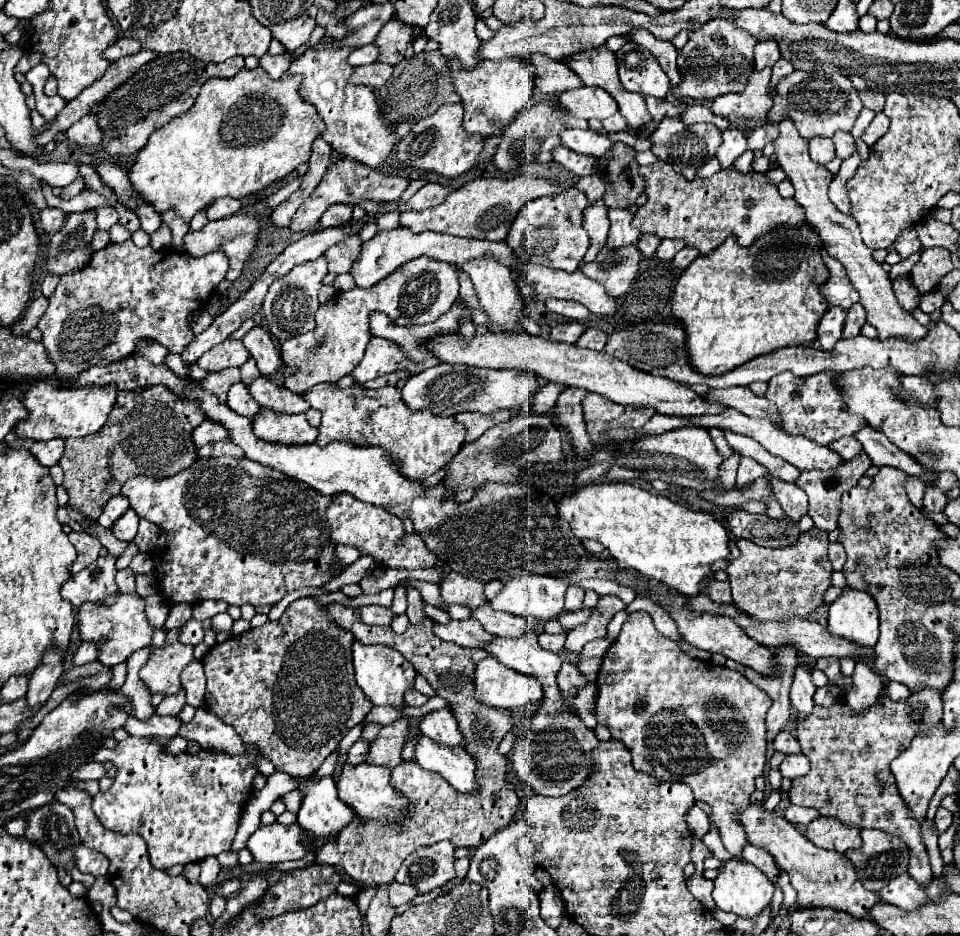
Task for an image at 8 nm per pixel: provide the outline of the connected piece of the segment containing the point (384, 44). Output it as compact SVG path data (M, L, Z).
M391 19L375 39L375 43L381 47L379 61L387 65L401 63L405 57L405 45L411 41L411 33L411 25L405 25L399 19Z

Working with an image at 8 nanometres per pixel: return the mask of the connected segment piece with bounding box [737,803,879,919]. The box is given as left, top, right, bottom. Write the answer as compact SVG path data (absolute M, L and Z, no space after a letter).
M751 803L749 807L737 811L737 821L745 827L747 841L769 851L775 857L777 865L789 873L791 885L799 893L797 903L839 909L839 911L851 913L857 919L863 919L865 915L869 915L869 909L879 901L877 895L863 889L861 881L857 879L853 871L853 865L841 853L833 853L833 851L815 847L799 829L795 829L779 813L775 811L769 813L765 811L763 805Z

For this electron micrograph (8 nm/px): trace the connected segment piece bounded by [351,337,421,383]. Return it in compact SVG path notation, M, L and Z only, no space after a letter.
M371 337L365 357L361 365L357 365L357 369L351 373L351 377L355 377L357 383L365 383L385 373L407 371L407 369L411 375L417 375L421 371L421 363L409 359L397 343L381 337Z

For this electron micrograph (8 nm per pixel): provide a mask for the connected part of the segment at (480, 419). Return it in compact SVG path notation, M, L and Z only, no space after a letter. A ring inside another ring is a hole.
M501 409L501 411L489 413L489 415L483 415L483 413L457 413L455 415L455 419L467 427L465 443L477 441L491 425L509 421L509 417L511 417L511 411L509 409Z

